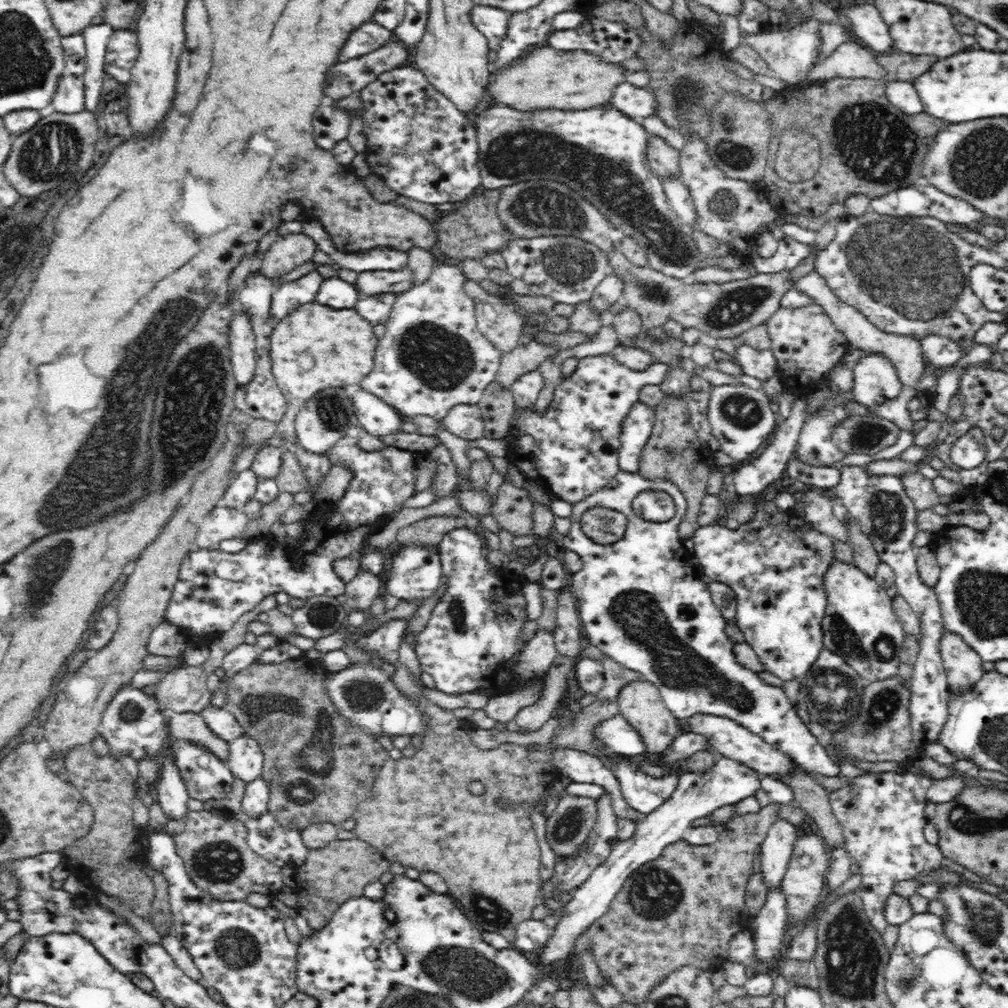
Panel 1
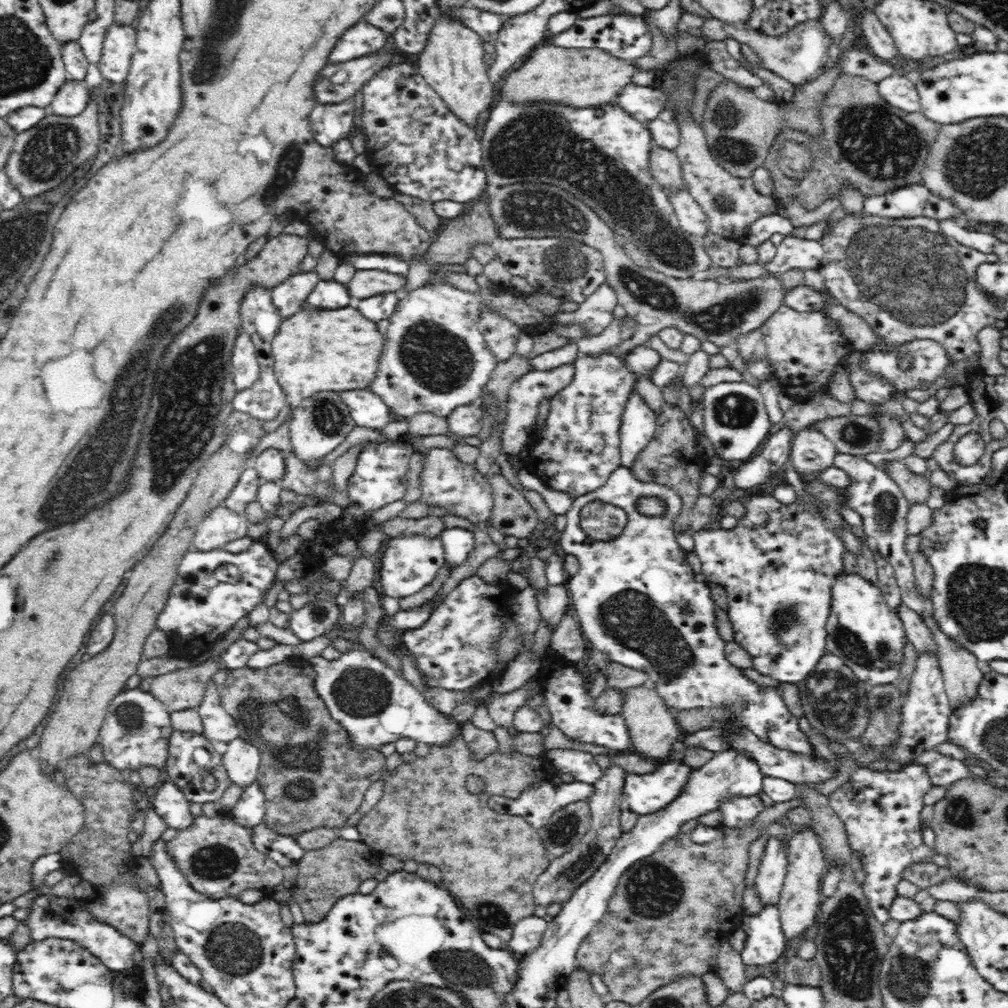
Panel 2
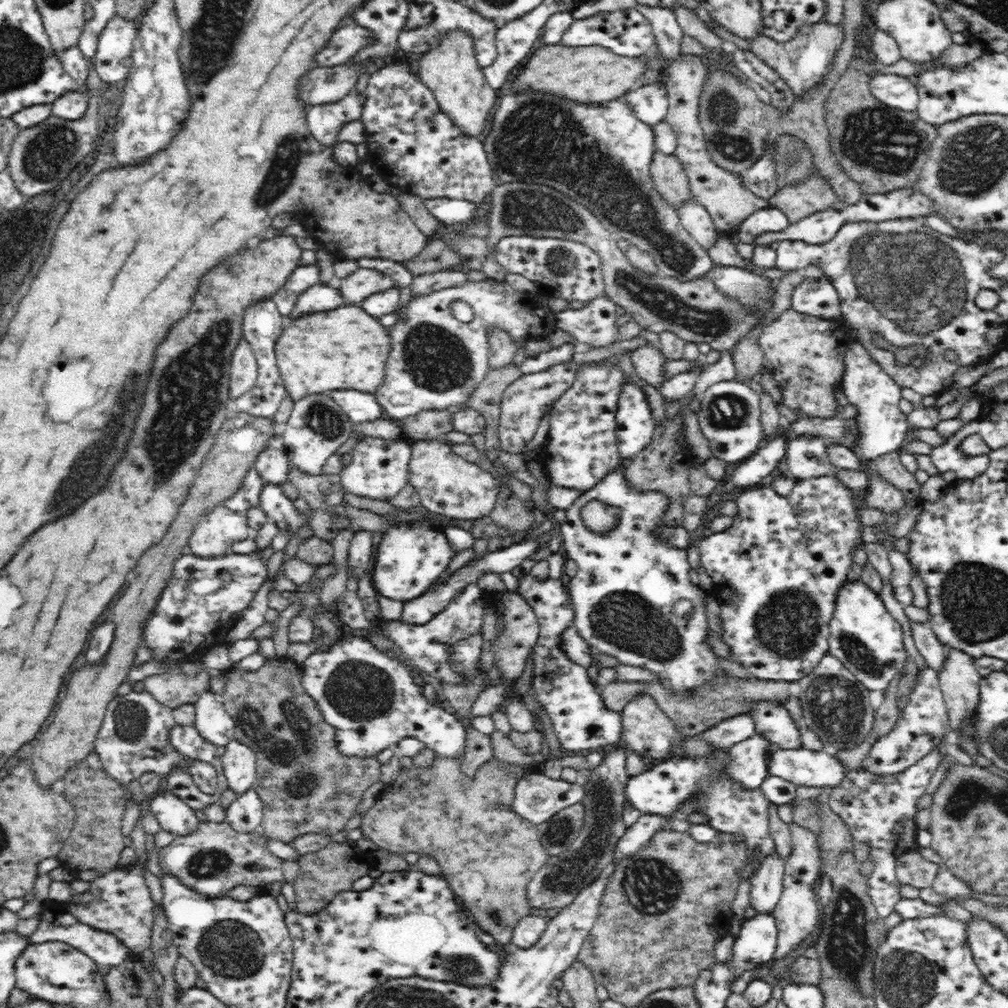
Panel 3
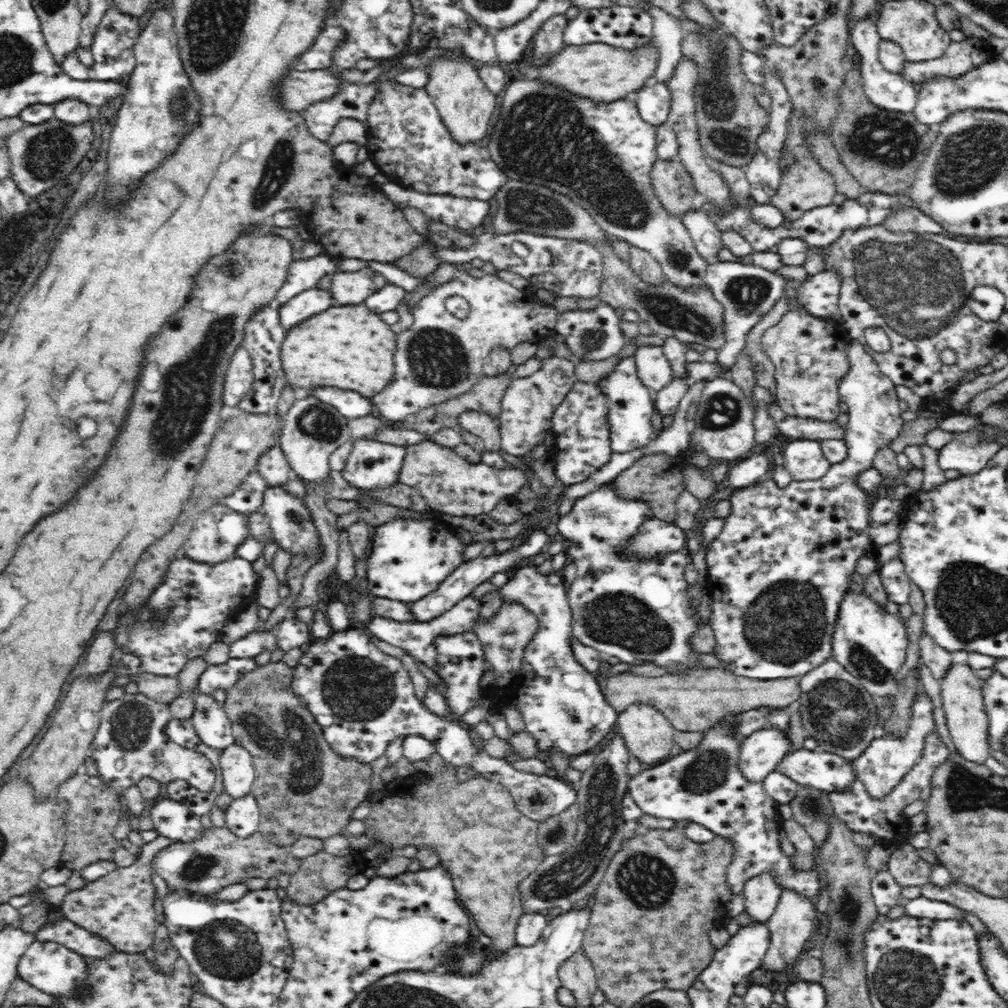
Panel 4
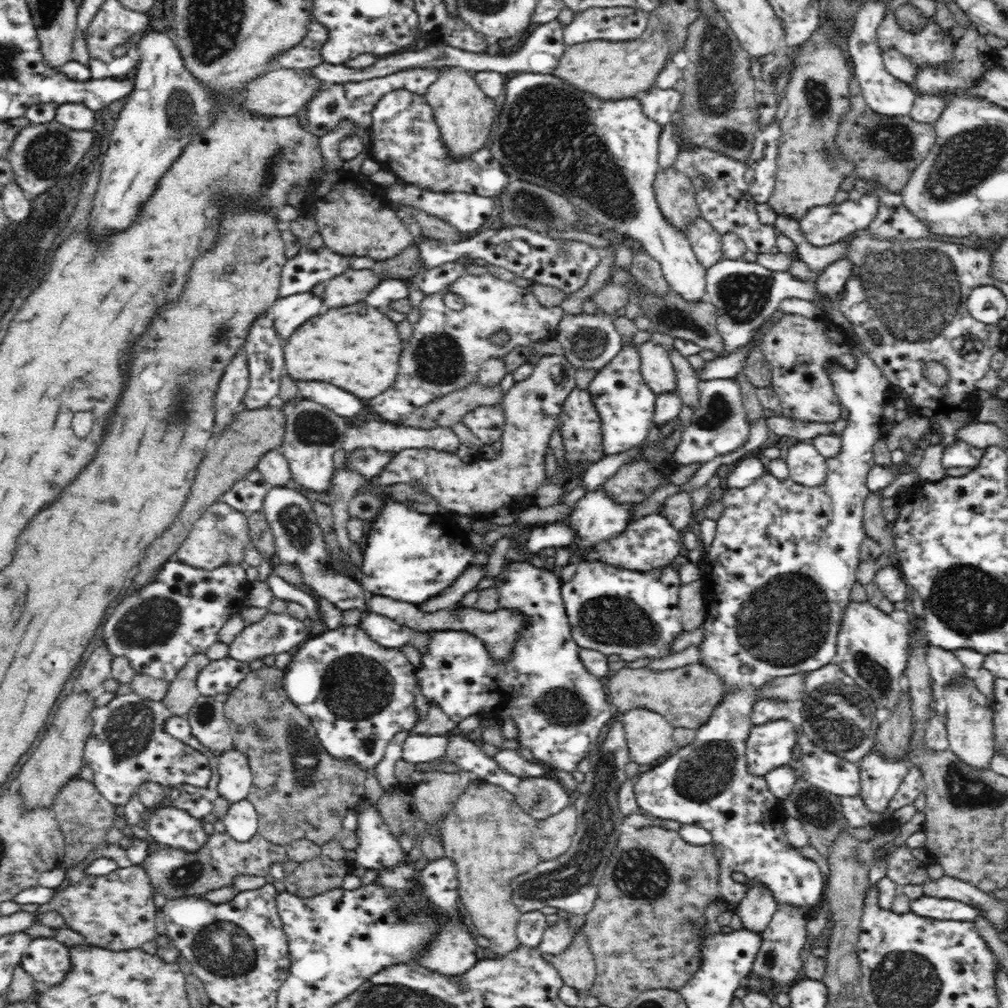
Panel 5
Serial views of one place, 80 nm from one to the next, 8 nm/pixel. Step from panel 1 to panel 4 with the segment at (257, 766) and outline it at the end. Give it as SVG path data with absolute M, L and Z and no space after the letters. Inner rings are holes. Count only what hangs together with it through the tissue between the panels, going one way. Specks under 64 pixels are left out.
M235 742L221 751L219 763L223 777L222 792L228 793L232 800L251 792L255 769L248 750Z

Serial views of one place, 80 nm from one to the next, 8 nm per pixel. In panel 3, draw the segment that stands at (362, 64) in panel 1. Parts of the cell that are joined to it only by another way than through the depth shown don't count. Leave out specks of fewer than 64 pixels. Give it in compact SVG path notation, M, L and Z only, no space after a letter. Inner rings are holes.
M340 64L312 70L312 74L304 78L304 86L300 86L300 94L304 94L303 102L316 105L339 101L356 84L358 72L358 64Z

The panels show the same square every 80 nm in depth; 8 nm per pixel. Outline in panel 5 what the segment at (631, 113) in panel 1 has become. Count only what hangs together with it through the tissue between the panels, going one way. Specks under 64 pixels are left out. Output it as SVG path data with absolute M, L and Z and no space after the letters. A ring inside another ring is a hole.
M653 88L646 93L640 94L644 114L655 120L660 125L671 123L673 114L680 108L683 95L680 91L670 88L668 90L659 90Z

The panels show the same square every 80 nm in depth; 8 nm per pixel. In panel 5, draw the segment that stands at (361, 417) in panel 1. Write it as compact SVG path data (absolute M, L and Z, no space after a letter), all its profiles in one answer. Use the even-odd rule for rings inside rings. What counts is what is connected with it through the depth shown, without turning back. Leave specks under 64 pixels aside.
M294 380L302 398L322 404L332 412L348 419L358 416L367 409L366 401L352 396L350 392L342 392L340 388L328 382L316 380Z

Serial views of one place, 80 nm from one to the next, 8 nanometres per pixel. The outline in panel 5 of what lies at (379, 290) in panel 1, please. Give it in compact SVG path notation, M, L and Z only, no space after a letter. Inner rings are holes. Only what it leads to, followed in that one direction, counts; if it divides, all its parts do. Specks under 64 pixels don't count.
M350 269L323 284L323 308L337 309L365 301L366 295L382 279L370 269Z

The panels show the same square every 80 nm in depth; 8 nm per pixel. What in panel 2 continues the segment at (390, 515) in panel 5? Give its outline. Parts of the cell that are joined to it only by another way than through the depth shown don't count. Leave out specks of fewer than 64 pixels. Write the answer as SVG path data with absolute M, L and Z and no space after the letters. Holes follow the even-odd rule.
M401 535L388 539L384 554L382 554L382 568L378 571L377 576L377 580L380 579L380 586L384 590L383 595L399 600L420 592L424 586L428 586L434 580L438 570L446 564L445 560L440 537Z

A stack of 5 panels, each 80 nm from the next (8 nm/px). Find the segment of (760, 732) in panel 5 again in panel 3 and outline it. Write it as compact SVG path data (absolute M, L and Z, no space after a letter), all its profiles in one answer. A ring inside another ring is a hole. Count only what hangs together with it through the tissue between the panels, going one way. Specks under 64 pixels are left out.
M754 734L728 749L725 773L732 782L745 790L758 789L769 776L768 761L771 753L768 752L774 752L777 748L761 734Z

